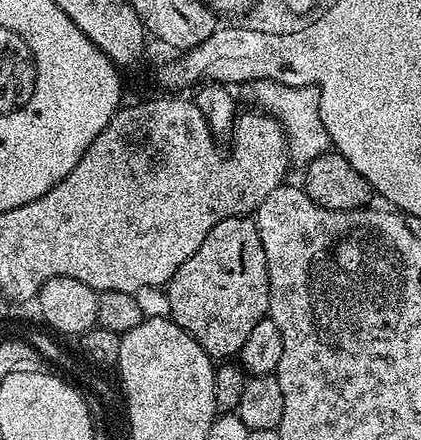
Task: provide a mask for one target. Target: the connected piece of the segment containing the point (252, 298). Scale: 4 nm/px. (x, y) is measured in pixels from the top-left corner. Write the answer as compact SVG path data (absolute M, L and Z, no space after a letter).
M233 216L212 226L208 238L204 238L204 243L200 245L200 250L196 250L196 254L192 254L192 258L188 258L188 262L184 262L180 270L176 270L170 283L165 285L165 292L166 300L170 303L169 319L179 324L205 352L218 362L237 357L244 342L248 341L248 334L270 311L268 262L264 258L264 246L253 219Z

